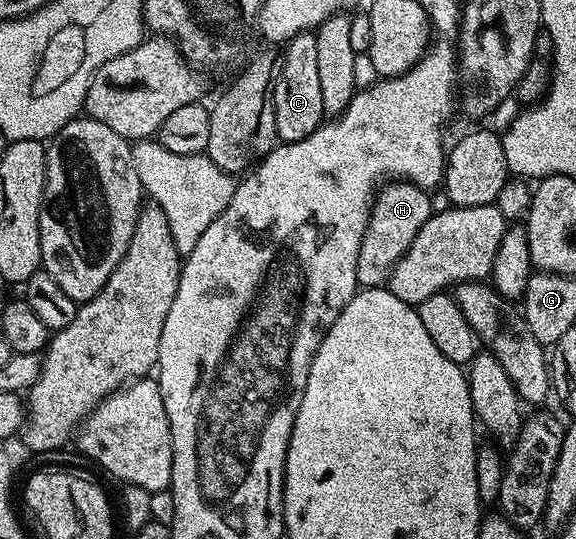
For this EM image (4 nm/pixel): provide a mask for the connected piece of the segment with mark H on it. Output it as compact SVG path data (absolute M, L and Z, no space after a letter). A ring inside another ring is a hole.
M387 182L380 187L371 206L371 217L357 254L357 285L360 289L386 285L393 266L413 246L417 230L433 214L431 200L424 189L406 182Z

